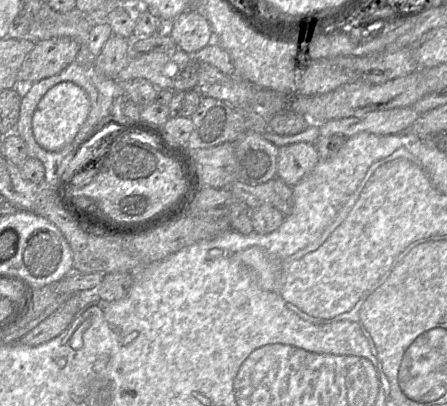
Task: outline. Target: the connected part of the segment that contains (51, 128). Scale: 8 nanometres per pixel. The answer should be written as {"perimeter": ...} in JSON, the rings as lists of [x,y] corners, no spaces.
{"perimeter":[[[70,81],[51,87],[39,101],[32,116],[32,133],[38,145],[50,152],[71,143],[90,112],[90,100],[83,88]]]}

